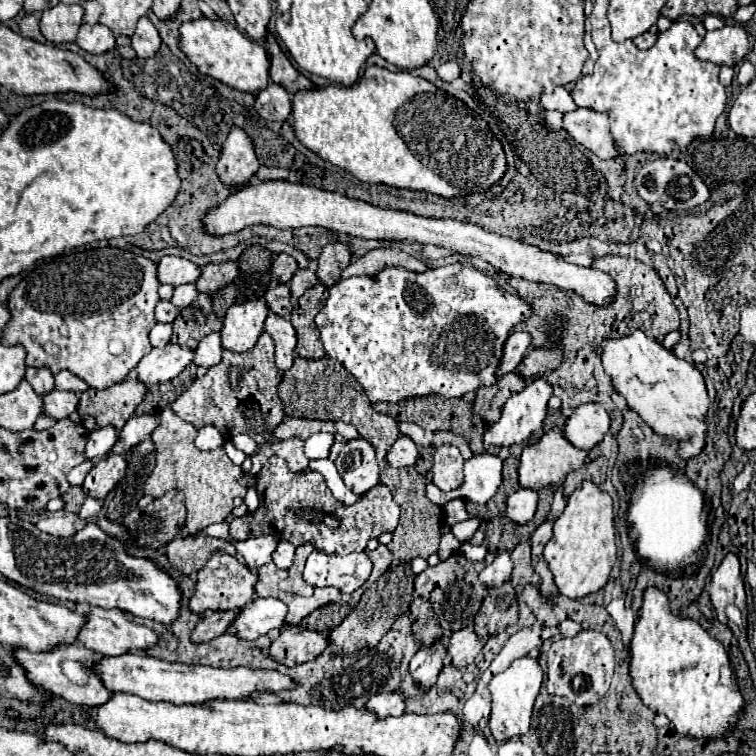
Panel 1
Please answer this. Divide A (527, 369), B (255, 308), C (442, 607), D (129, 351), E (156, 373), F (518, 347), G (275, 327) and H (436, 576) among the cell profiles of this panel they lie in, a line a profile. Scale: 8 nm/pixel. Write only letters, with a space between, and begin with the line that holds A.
A
B
C H
D
E
F
G

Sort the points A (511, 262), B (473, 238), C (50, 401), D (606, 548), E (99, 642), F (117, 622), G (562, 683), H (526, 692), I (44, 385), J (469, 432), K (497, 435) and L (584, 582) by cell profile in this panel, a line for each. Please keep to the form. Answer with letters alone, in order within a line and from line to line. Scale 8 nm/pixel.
A B
C
D L
E F
G
H
I
J
K

